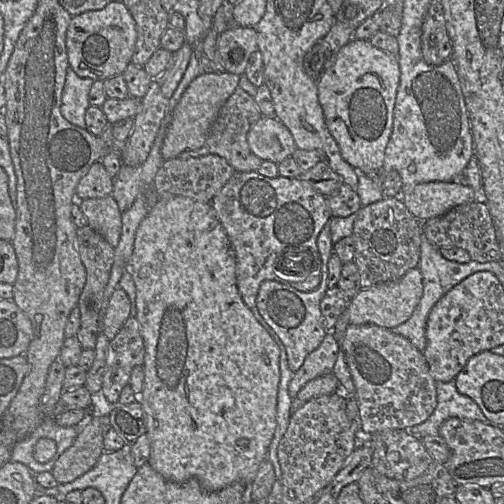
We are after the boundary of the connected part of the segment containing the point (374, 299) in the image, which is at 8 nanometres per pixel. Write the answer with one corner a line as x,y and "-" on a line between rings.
412,268
396,281
380,283
361,289
348,301
346,312
350,325
376,325
393,329
410,318
423,293
422,275
418,268

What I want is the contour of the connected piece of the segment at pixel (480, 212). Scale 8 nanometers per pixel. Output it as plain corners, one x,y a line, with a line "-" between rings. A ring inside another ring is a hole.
472,201
455,206
439,217
423,222
423,235
438,249
458,247
466,250
470,260
485,263
501,260
501,250
493,219
485,202

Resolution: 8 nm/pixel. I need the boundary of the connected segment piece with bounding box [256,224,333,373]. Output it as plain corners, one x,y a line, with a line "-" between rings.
328,224
318,235
317,247
322,265
321,281
315,290
301,292
288,284
266,280
261,283
256,299
256,308
259,313
285,346
288,366
293,373
300,369
308,354
318,348
327,333
320,310
320,302
328,289
328,261
333,254

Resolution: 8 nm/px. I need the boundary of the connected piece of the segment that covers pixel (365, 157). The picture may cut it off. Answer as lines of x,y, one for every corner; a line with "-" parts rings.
355,38
339,50
333,65
317,81
318,100
327,128
338,144
342,158
354,169
369,172
379,171
382,168
386,146
393,130
394,107
399,83
398,56
373,46
368,40

